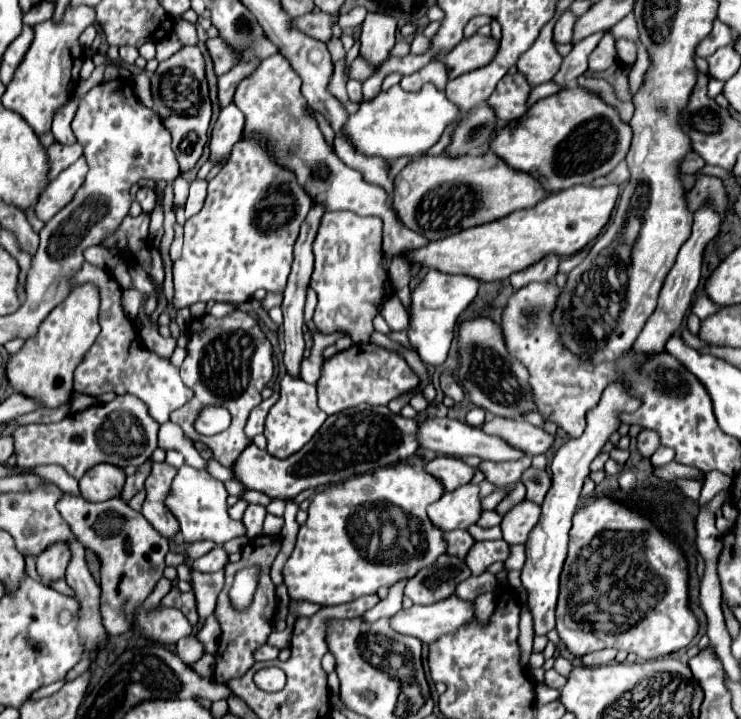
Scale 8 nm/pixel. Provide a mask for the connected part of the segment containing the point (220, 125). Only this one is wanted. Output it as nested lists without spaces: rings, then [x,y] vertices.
[[[229,104],[227,108],[221,110],[209,140],[211,150],[209,160],[215,166],[221,164],[221,160],[225,160],[231,154],[233,144],[241,140],[241,132],[243,132],[243,114],[235,104]]]

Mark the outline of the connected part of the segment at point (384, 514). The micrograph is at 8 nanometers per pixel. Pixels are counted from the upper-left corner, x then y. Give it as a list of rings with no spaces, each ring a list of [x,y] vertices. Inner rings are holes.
[[[409,464],[377,468],[375,472],[355,476],[351,480],[325,486],[315,494],[309,506],[309,518],[299,528],[293,554],[283,566],[283,580],[291,602],[315,602],[333,606],[375,594],[383,584],[395,584],[399,578],[411,578],[417,570],[433,564],[443,552],[443,532],[429,524],[425,508],[443,494],[441,482]]]

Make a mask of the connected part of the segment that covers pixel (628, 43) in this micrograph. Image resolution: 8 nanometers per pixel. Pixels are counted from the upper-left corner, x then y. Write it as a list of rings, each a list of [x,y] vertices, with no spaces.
[[[619,38],[617,40],[617,54],[623,64],[633,64],[637,59],[637,46],[629,38]]]

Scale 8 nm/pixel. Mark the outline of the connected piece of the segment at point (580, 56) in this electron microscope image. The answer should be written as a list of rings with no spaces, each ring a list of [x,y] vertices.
[[[597,32],[593,36],[583,38],[581,42],[573,44],[573,50],[563,58],[563,64],[561,64],[559,72],[553,76],[553,82],[559,86],[571,86],[587,70],[587,56],[597,46],[601,36],[603,36],[603,32]]]

